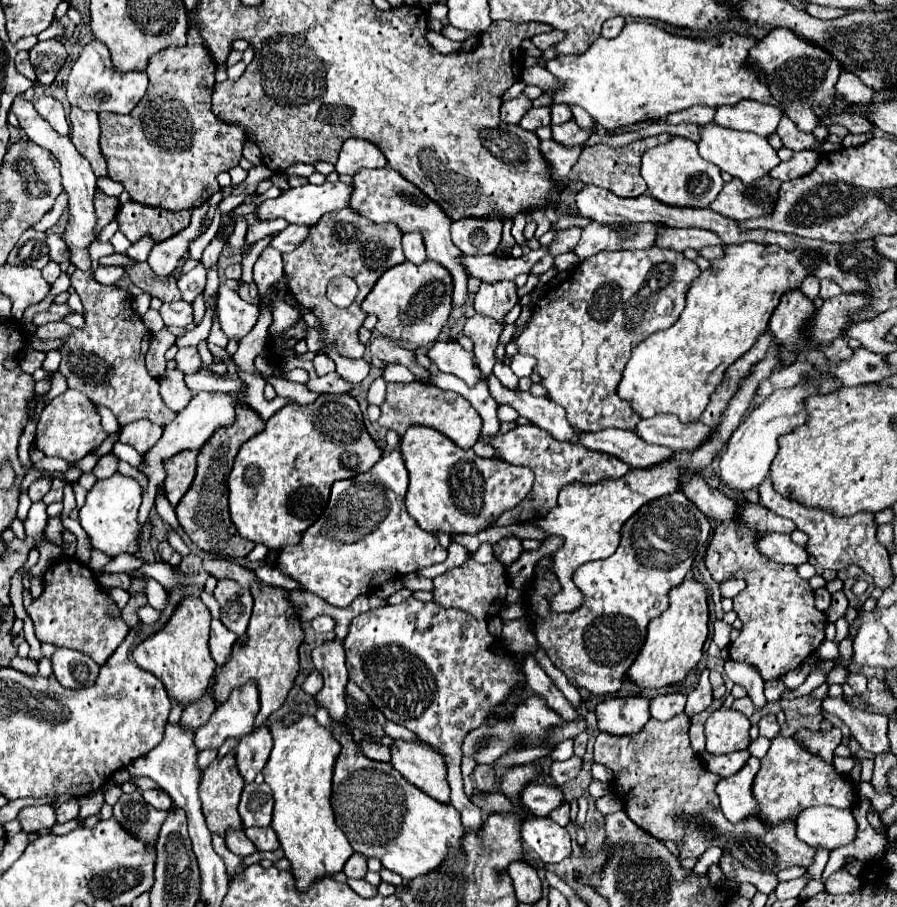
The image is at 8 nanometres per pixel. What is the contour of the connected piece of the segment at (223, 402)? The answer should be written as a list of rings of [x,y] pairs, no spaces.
[[[201,391],[201,393],[197,393],[197,395],[191,399],[191,403],[189,403],[183,411],[177,413],[175,421],[171,421],[171,423],[165,427],[163,437],[157,441],[157,445],[145,453],[145,465],[147,465],[147,467],[143,469],[143,473],[149,477],[149,489],[147,489],[147,493],[143,493],[142,504],[139,508],[137,520],[140,531],[142,531],[147,521],[151,507],[153,507],[153,501],[155,501],[155,485],[163,483],[163,479],[165,479],[163,461],[165,461],[167,457],[183,451],[183,449],[201,449],[215,431],[219,431],[219,429],[223,429],[223,427],[231,427],[231,425],[233,425],[233,419],[235,419],[235,397],[233,397],[231,393]]]

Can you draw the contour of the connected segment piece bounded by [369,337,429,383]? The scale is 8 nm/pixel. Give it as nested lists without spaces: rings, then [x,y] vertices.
[[[375,337],[369,343],[371,355],[379,357],[383,363],[401,363],[405,367],[409,367],[413,371],[413,375],[417,375],[417,381],[425,383],[425,375],[429,373],[429,369],[421,367],[415,359],[415,351],[413,349],[405,349],[405,347],[395,347],[395,343],[387,337]]]

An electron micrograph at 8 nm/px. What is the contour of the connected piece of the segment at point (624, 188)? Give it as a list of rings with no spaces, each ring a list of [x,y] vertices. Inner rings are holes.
[[[663,133],[663,135],[655,135],[655,137],[645,137],[641,141],[635,141],[631,145],[625,147],[609,147],[609,145],[591,145],[591,147],[583,147],[575,167],[573,167],[573,177],[577,177],[583,183],[591,183],[597,187],[603,187],[619,197],[639,197],[641,193],[647,191],[645,181],[641,179],[641,155],[643,151],[657,147],[661,143],[667,143],[671,139],[671,135]]]

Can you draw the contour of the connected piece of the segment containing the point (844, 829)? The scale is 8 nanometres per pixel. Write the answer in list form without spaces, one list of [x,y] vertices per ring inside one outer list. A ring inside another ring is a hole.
[[[809,807],[797,817],[797,837],[811,847],[835,851],[855,841],[857,821],[849,809]]]

